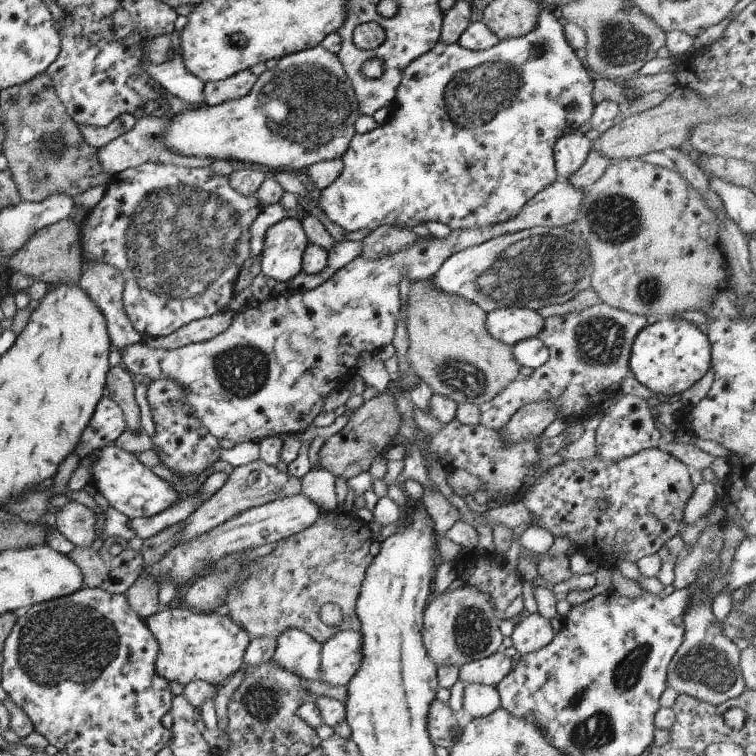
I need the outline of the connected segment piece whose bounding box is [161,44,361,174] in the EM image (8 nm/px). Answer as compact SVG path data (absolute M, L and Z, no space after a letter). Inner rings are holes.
M320 44L279 58L276 66L257 77L252 90L242 98L175 114L166 125L161 142L183 157L230 161L236 165L260 164L270 168L271 173L286 170L300 174L320 161L344 156L357 133L354 124L360 116L359 102L342 61Z

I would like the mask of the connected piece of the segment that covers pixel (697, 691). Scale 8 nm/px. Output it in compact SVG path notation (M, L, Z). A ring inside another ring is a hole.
M696 591L689 600L687 611L683 616L683 624L685 626L684 640L670 661L667 686L674 688L678 694L684 693L713 705L721 705L727 700L740 696L747 686L739 663L741 652L732 639L727 638L723 633L722 623L712 613L713 600L709 599L708 596L709 594L704 591Z

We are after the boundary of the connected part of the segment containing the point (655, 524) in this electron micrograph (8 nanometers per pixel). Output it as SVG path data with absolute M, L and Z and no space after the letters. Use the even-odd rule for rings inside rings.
M659 448L641 450L620 461L608 461L597 452L594 458L570 459L550 467L530 486L523 503L533 518L532 524L548 529L555 538L566 536L572 545L577 546L588 542L586 550L596 550L598 546L606 556L604 562L608 562L610 554L610 558L636 563L641 558L658 554L666 540L680 534L684 507L695 489L692 473L681 460ZM601 501L607 503L603 509L599 509Z

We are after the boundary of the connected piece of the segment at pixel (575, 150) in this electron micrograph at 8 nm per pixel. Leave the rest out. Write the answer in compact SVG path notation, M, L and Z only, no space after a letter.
M584 131L569 132L555 141L553 157L559 179L568 180L586 162L591 145Z

